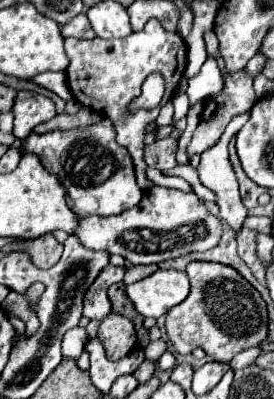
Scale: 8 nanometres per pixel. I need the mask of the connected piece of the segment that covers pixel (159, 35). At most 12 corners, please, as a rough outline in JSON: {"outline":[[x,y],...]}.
{"outline":[[158,19],[124,39],[64,39],[80,105],[116,121],[144,191],[144,137],[160,109],[124,115],[150,73],[172,99],[184,39]]}

